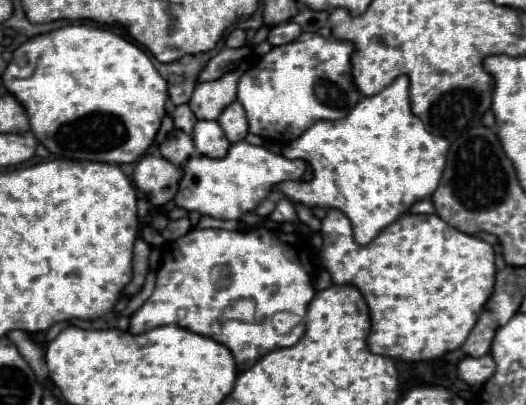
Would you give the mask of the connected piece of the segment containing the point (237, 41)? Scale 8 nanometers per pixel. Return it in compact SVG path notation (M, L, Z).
M234 29L234 31L228 35L226 45L228 45L228 47L242 47L242 45L246 45L246 31L244 31L244 29Z

